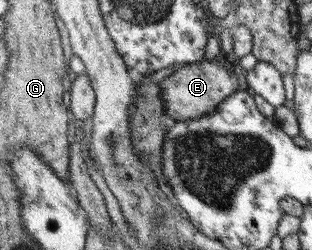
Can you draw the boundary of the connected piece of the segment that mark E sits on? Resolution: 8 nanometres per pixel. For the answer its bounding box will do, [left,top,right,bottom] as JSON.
[161,59,244,121]

